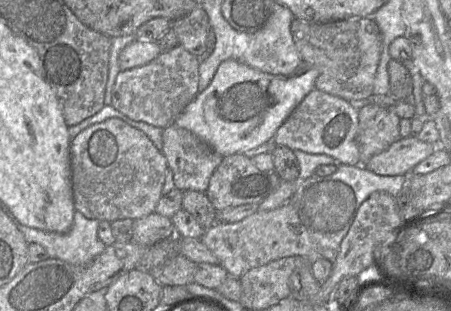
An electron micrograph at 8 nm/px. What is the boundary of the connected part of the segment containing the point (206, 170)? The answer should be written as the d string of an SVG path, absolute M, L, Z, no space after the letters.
M171 124L162 132L162 153L168 167L173 172L174 185L181 191L193 190L205 193L210 178L223 160L223 156L215 152L207 143L192 132Z

